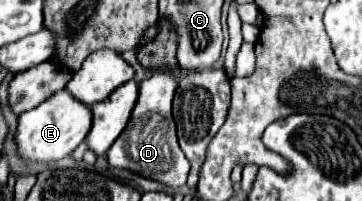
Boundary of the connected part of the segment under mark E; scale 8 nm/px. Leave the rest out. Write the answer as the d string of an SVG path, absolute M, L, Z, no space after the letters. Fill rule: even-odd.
M60 90L48 100L44 100L40 106L20 114L18 132L16 132L18 152L22 158L30 162L36 162L36 160L52 162L72 154L74 148L80 142L84 142L90 128L92 128L92 106L82 104L68 90Z

